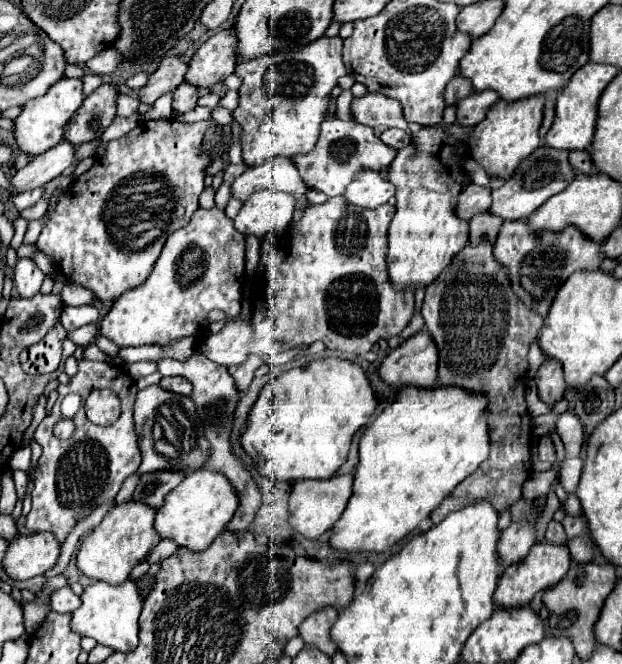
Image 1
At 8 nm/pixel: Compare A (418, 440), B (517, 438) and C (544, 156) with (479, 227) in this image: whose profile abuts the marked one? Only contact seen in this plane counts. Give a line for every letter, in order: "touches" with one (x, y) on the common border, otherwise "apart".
A: apart
B: touches (480, 241)
C: touches (496, 215)

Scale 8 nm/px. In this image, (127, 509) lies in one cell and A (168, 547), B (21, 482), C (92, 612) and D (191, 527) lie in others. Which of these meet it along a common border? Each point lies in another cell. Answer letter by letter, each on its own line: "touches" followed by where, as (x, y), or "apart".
A: touches (153, 548)
B: apart
C: touches (112, 583)
D: touches (153, 525)

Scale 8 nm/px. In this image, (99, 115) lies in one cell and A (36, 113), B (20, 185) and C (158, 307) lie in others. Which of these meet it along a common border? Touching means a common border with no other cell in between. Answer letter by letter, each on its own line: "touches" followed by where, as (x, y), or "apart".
A: touches (71, 118)
B: touches (70, 143)
C: apart

